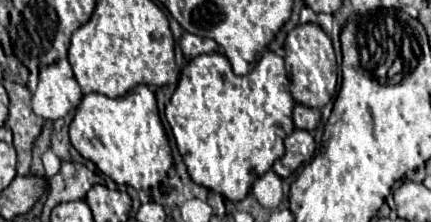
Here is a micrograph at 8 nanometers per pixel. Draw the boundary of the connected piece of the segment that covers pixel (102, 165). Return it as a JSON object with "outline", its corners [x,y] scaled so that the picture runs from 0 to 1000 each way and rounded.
{"outline":[[[316,383],[311,410],[269,446],[232,419],[195,428],[162,554],[162,635],[246,797],[278,833],[302,833],[316,860],[376,833],[399,752],[399,680],[367,518],[362,437],[339,383]]]}

